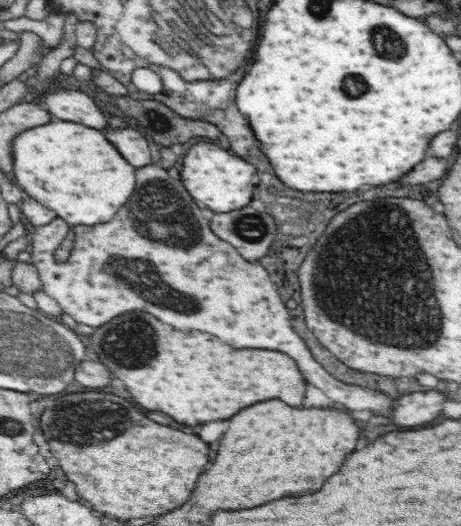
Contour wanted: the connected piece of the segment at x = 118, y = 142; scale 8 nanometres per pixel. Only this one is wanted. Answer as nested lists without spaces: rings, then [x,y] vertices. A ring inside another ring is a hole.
[[[106,126],[104,134],[106,134],[106,138],[110,138],[110,142],[114,142],[114,148],[134,168],[142,168],[153,164],[152,157],[150,157],[150,146],[140,130],[133,129],[130,126],[120,129],[112,129],[112,127]]]

